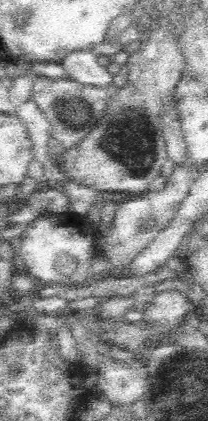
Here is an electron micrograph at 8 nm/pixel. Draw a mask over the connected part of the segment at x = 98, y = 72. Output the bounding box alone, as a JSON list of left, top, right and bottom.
[59,51,113,86]

